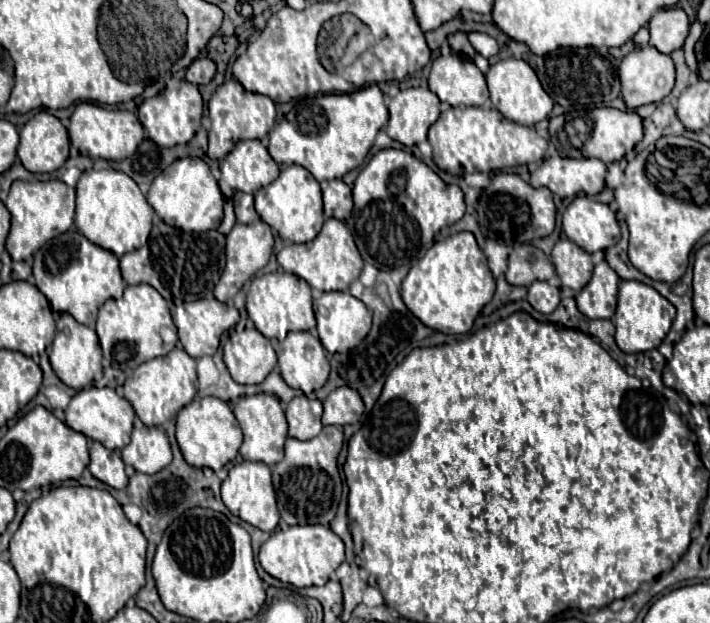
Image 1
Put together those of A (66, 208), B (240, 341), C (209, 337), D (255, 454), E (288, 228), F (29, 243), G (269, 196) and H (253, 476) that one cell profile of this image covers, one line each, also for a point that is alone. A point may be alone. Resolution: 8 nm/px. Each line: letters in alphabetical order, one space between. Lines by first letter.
A F
B
C
D
E G
H

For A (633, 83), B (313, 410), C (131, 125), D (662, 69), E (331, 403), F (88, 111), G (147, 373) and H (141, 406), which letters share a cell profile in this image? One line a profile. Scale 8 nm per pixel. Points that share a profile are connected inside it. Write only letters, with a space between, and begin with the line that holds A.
A D
B
C F
E
G H

